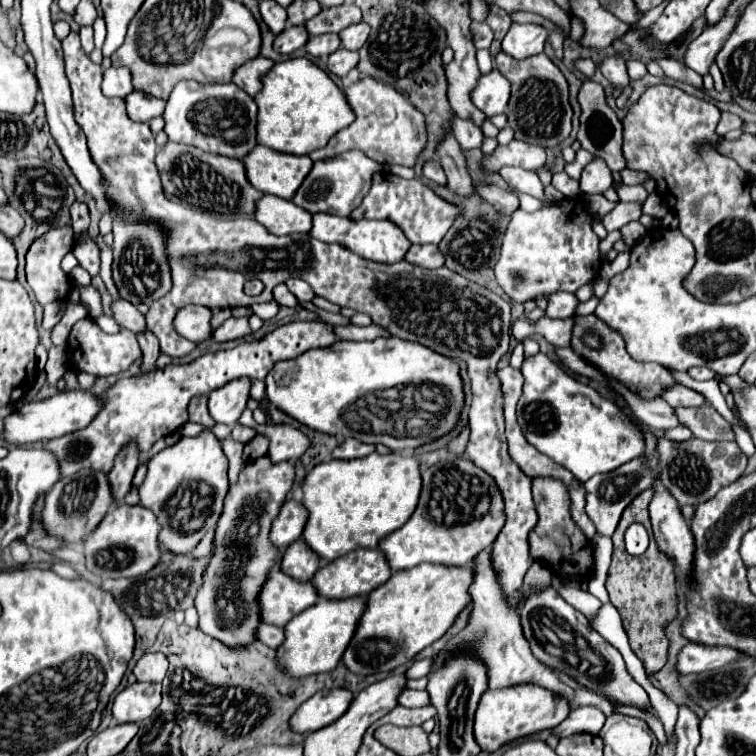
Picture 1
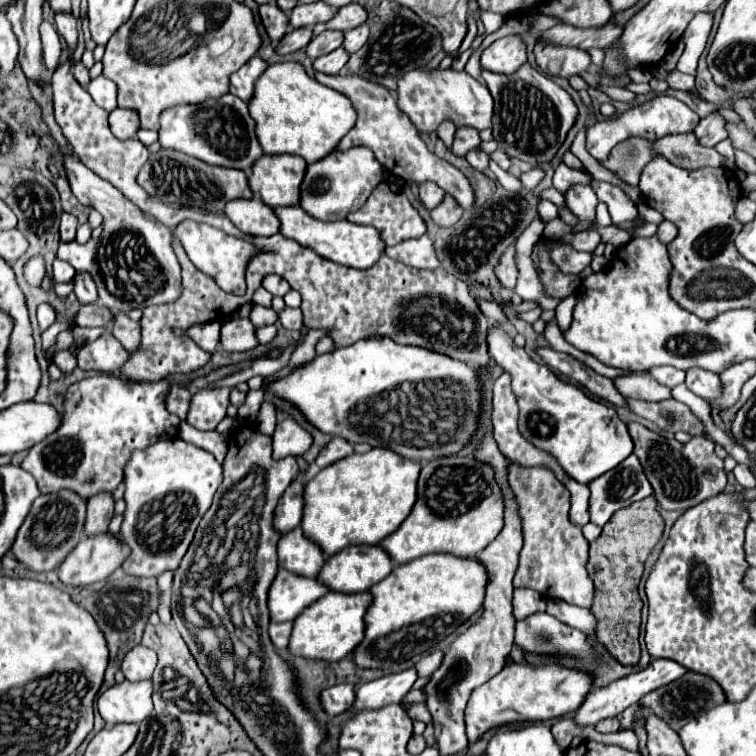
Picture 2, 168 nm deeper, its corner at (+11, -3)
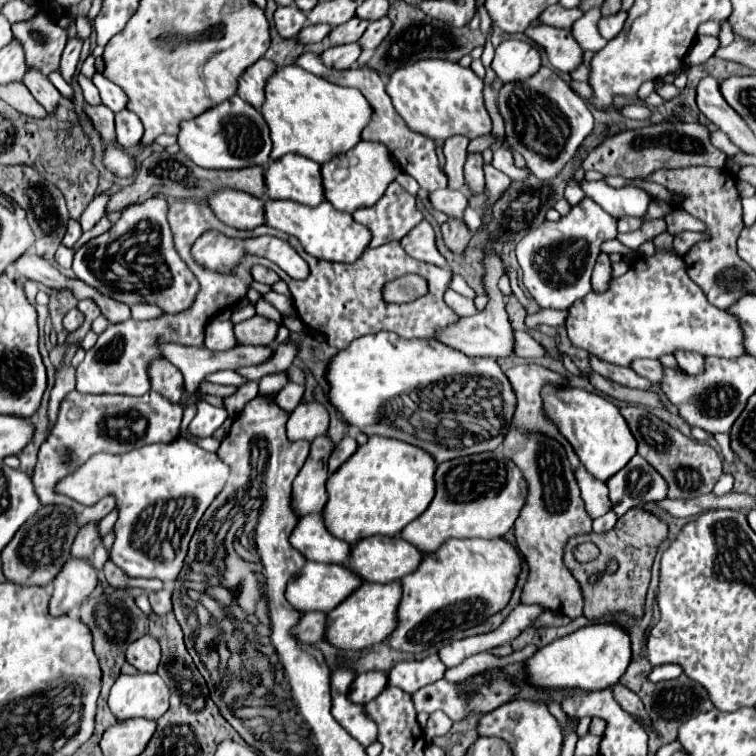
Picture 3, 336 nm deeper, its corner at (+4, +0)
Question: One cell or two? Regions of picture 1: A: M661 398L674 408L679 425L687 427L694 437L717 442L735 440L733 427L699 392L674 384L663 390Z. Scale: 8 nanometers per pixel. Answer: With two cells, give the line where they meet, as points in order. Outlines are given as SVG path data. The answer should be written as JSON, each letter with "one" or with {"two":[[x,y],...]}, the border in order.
{"A":{"two":[[706,404],[676,406],[674,408]]}}

